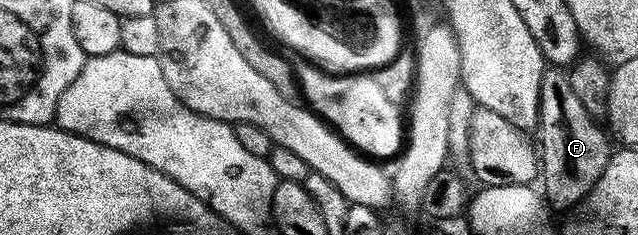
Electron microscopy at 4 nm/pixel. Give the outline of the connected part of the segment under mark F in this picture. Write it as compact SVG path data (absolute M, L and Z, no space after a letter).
M547 68L544 72L544 78L541 80L537 157L541 171L541 183L543 182L541 190L545 195L546 205L552 211L567 210L570 206L572 208L578 207L597 184L601 172L605 172L605 164L610 160L613 150L612 147L607 147L608 135L605 130L605 135L603 135L602 129L604 130L604 127L594 118L591 118L584 105L578 100L568 75L562 69Z

